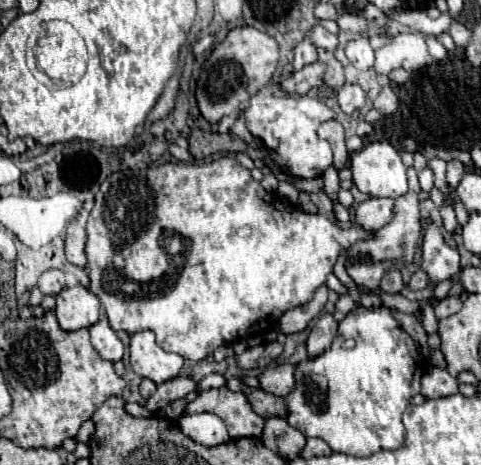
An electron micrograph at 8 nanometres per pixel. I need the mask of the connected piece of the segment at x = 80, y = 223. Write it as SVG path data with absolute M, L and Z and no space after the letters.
M79 210L77 218L73 218L73 222L69 222L67 228L67 236L65 236L65 256L69 258L69 262L73 266L87 266L87 258L85 258L85 222L87 222L89 212L87 210Z

